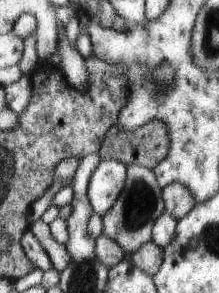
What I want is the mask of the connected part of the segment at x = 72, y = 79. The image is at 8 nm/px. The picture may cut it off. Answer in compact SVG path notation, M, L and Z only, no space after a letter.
M60 19L57 20L57 51L60 54L60 70L65 81L76 90L85 91L88 84L88 71L83 56L68 42L65 26Z

